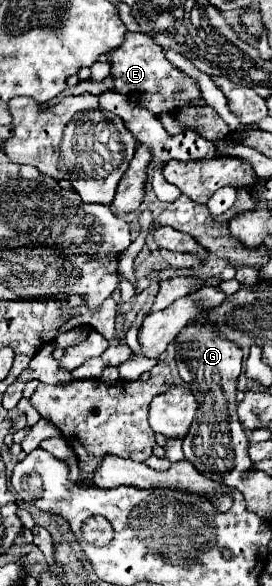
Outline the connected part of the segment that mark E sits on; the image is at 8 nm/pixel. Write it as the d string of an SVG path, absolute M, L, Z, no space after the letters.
M127 33L123 45L111 53L111 75L119 93L135 97L155 115L169 113L173 107L181 107L199 97L199 85L189 75L173 67L165 59L163 49L157 47L157 43L153 43L153 39L143 33Z

